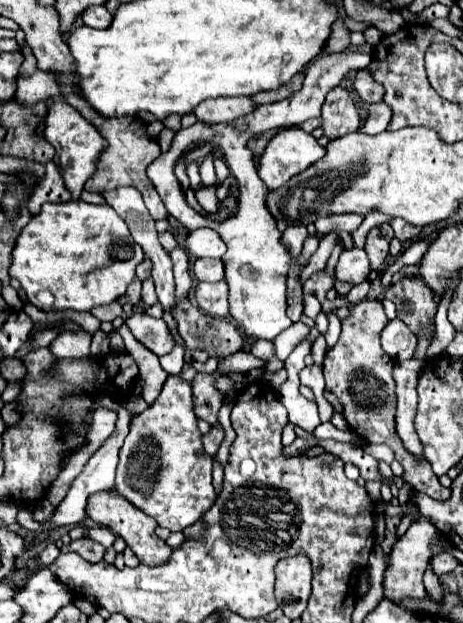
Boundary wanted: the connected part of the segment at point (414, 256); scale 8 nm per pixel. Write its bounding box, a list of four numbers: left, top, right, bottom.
[381,239,432,288]

